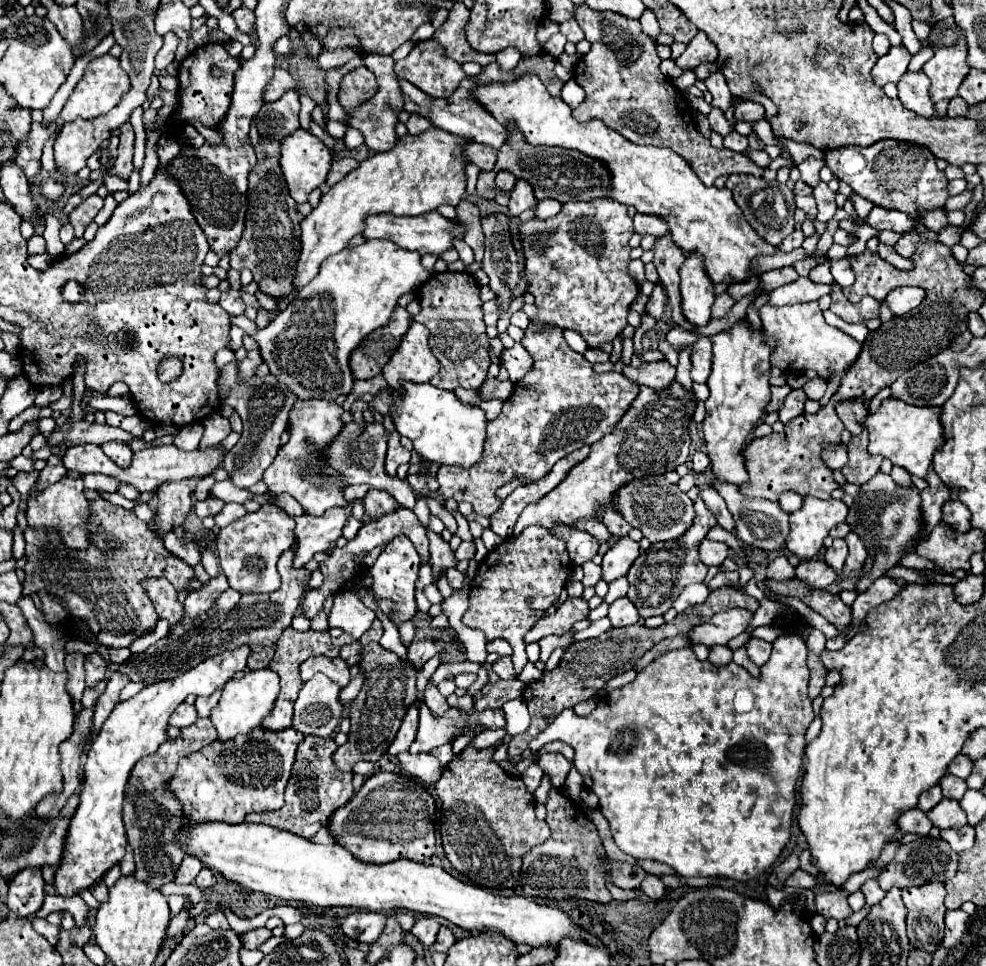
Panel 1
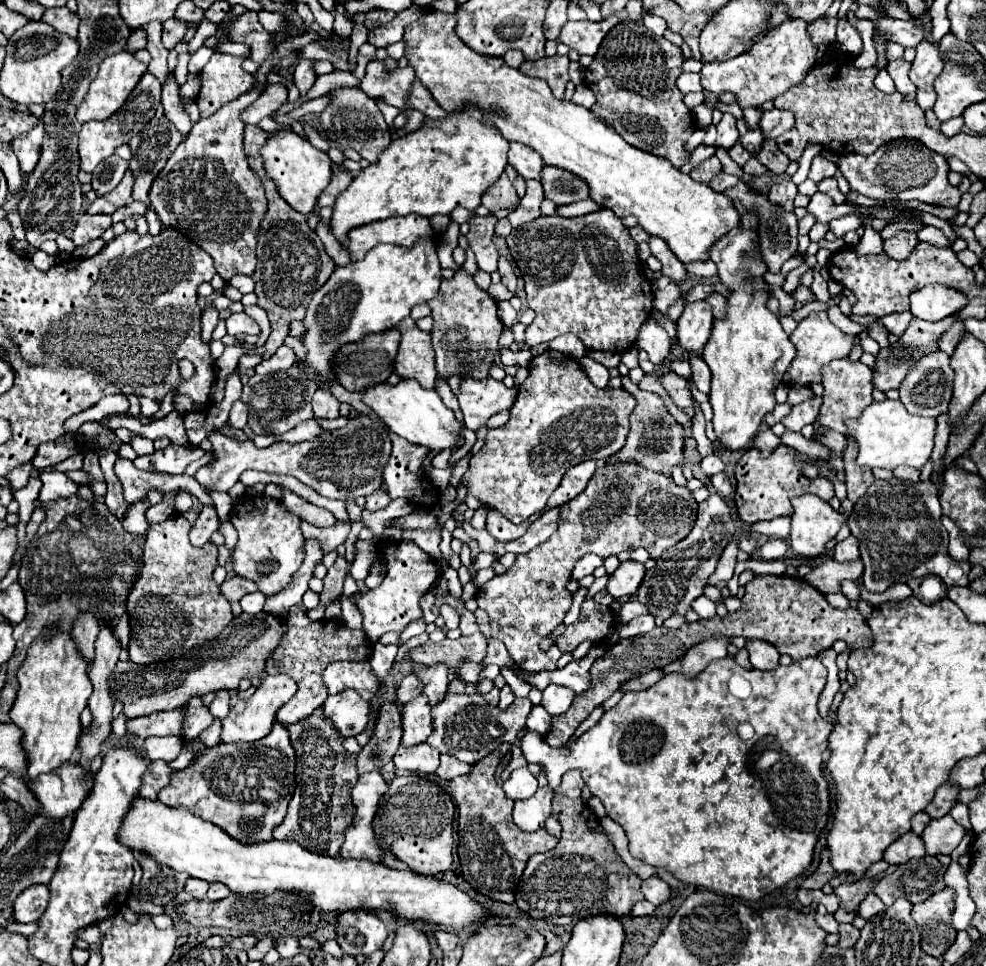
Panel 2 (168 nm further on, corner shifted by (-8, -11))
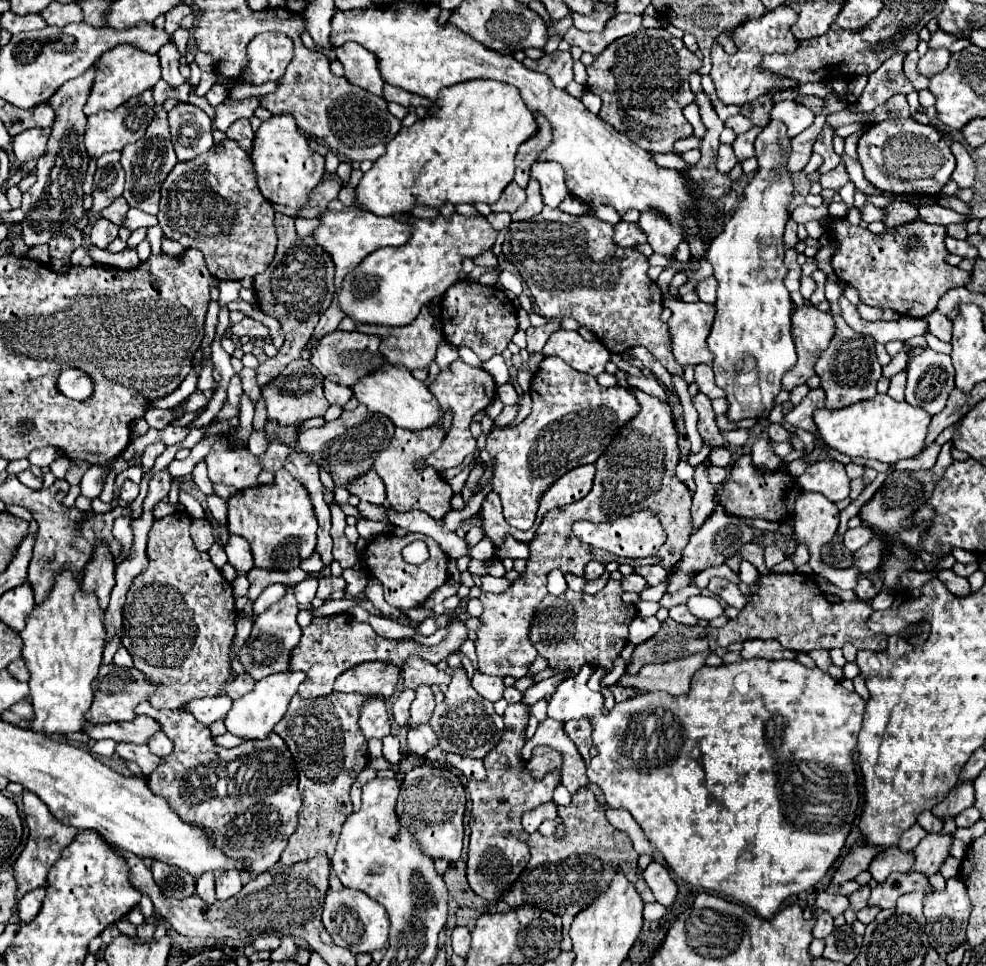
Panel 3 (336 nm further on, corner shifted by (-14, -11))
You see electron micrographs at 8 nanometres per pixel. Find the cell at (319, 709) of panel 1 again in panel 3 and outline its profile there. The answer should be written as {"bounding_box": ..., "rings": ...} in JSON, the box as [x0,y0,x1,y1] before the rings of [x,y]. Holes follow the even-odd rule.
{"bounding_box":[359,698,391,738],"rings":[[[365,698],[363,710],[359,714],[359,728],[365,738],[383,738],[389,734],[391,724],[387,716],[387,706],[381,698]]]}

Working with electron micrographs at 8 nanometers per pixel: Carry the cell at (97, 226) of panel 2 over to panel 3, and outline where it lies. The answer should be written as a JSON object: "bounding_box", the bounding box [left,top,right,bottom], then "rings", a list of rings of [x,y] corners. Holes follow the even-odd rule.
{"bounding_box":[91,218,119,248],"rings":[[[97,218],[91,228],[91,242],[99,248],[107,248],[107,244],[113,238],[117,238],[117,230],[119,230],[119,226],[109,222],[107,218]]]}

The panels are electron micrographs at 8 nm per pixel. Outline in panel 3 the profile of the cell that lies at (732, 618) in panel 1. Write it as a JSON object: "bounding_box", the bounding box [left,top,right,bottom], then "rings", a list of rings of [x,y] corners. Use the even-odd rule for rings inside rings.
{"bounding_box":[619,652,709,696],"rings":[[[709,652],[693,654],[693,656],[665,662],[665,664],[647,664],[635,676],[623,674],[619,682],[623,686],[635,686],[643,692],[655,692],[655,690],[665,692],[667,690],[673,696],[687,694],[687,690],[691,688],[693,674],[705,664],[707,656],[709,656]]]}

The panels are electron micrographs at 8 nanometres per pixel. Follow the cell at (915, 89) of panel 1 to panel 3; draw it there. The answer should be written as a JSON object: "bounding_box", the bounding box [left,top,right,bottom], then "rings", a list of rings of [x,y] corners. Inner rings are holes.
{"bounding_box":[919,48,951,78],"rings":[[[941,48],[941,50],[927,50],[927,54],[919,60],[919,74],[923,74],[925,78],[933,78],[935,74],[939,74],[943,68],[947,68],[951,52]]]}

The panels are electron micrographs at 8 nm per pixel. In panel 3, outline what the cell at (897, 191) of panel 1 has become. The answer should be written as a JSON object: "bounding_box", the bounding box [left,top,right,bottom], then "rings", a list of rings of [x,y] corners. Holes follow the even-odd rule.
{"bounding_box":[859,118,955,196],"rings":[[[915,118],[885,120],[873,124],[859,140],[859,164],[867,182],[891,194],[929,194],[935,196],[951,180],[955,170],[955,156],[949,150],[949,140],[943,138],[933,126],[921,124]]]}

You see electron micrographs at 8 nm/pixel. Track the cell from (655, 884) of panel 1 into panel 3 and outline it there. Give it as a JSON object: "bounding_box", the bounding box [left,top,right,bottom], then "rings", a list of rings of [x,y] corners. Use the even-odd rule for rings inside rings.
{"bounding_box":[643,862,677,906],"rings":[[[651,862],[643,872],[643,880],[651,888],[655,900],[663,906],[671,906],[677,896],[677,884],[671,880],[667,868],[659,862]]]}

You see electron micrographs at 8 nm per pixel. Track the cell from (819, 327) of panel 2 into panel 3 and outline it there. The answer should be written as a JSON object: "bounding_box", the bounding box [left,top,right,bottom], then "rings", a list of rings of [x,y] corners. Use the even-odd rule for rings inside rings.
{"bounding_box":[783,304,835,390],"rings":[[[805,304],[805,306],[799,306],[797,312],[793,314],[793,328],[791,328],[791,334],[793,334],[793,342],[797,346],[797,364],[783,376],[783,390],[793,390],[795,386],[799,384],[805,384],[811,376],[815,376],[815,362],[819,358],[819,354],[823,350],[827,350],[831,338],[835,338],[835,320],[829,312],[819,312],[817,308]]]}

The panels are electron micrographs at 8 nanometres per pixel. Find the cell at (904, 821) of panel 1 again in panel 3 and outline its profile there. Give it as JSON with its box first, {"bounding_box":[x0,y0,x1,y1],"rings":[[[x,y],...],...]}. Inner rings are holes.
{"bounding_box":[869,846,915,882],"rings":[[[893,846],[881,850],[873,858],[873,862],[869,864],[869,872],[873,874],[873,880],[883,882],[891,872],[909,872],[913,862],[915,860],[911,858],[911,852],[903,852],[899,850],[899,846]]]}

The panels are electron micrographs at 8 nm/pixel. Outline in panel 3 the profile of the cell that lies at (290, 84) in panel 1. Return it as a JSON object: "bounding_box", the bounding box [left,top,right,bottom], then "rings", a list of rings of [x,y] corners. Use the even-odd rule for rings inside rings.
{"bounding_box":[213,96,261,130],"rings":[[[251,96],[245,100],[233,100],[233,98],[225,98],[225,102],[221,102],[215,108],[215,120],[213,126],[217,130],[227,130],[235,120],[239,118],[251,118],[253,112],[259,108],[261,98],[259,96]]]}

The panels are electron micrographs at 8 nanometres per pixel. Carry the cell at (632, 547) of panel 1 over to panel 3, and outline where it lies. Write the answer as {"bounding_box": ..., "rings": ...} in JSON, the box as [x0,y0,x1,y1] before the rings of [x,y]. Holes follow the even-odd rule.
{"bounding_box":[621,574,647,592],"rings":[[[629,574],[629,576],[625,576],[625,578],[621,580],[621,586],[623,586],[625,592],[641,592],[641,590],[647,586],[647,582],[645,582],[645,578],[639,576],[639,574]]]}

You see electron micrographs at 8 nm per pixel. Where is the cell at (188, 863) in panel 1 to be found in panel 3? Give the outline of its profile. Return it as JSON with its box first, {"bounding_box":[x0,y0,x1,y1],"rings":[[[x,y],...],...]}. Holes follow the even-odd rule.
{"bounding_box":[197,874,217,904],"rings":[[[203,874],[197,878],[197,896],[209,904],[213,904],[217,900],[215,898],[215,876],[213,874]]]}

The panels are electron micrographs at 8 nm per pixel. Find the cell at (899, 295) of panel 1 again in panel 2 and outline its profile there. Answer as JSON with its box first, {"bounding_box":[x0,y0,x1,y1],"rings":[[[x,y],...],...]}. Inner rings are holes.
{"bounding_box":[911,286,967,322],"rings":[[[925,286],[911,294],[911,314],[927,322],[939,322],[965,308],[967,296],[951,286]]]}

